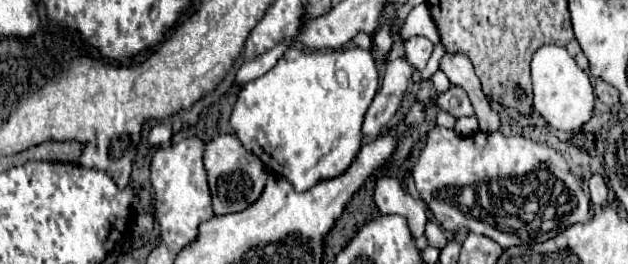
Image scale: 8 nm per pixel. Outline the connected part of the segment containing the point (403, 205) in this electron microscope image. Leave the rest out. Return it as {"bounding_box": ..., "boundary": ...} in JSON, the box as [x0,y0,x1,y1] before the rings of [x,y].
{"bounding_box":[373,177,427,237],"boundary":[[[381,177],[375,185],[373,199],[381,213],[399,213],[407,217],[413,237],[423,235],[427,223],[427,205],[423,199],[413,197],[399,179]]]}

